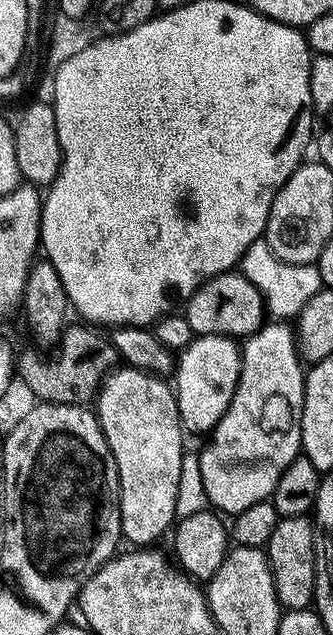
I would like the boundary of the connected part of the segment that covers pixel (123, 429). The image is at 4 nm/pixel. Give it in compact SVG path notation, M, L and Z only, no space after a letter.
M122 367L107 376L96 398L96 416L118 468L122 536L134 547L150 547L158 543L154 541L160 540L165 533L167 536L176 521L176 487L180 487L184 430L178 420L178 400L174 397L173 388L162 381L165 380L161 376L142 369Z

